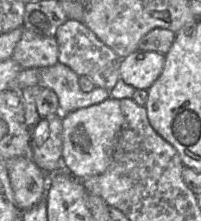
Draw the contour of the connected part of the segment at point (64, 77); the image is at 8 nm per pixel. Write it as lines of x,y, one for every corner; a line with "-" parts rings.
60,62
40,69
38,85
56,93
62,115
98,104
110,97
110,90
98,86
90,92
82,91
79,75

